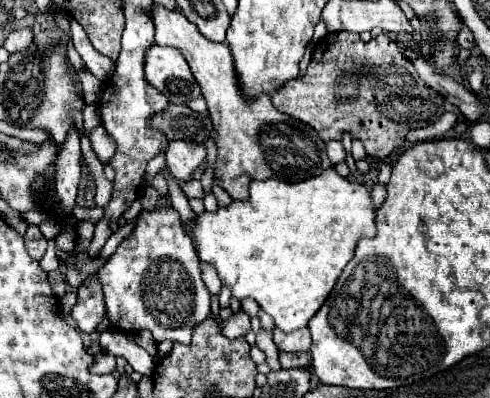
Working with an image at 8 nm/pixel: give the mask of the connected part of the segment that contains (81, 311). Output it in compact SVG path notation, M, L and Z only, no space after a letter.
M89 276L77 290L77 304L71 310L71 316L75 318L81 332L91 334L97 330L105 316L105 302L103 302L103 290L97 276Z

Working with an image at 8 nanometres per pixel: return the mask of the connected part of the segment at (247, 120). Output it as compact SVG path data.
M151 4L149 14L155 24L155 42L159 46L177 48L201 86L213 128L217 132L217 162L213 166L213 178L221 184L221 188L227 190L231 198L247 200L251 180L277 178L285 182L299 182L319 176L323 170L331 168L325 142L315 130L311 130L311 126L275 110L267 94L255 100L249 100L241 94L227 44L215 44L207 40L179 10L167 10L159 4Z

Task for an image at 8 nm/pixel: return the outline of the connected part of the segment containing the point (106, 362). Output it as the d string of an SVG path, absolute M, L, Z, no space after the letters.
M101 352L99 356L95 356L95 362L91 366L91 370L99 372L99 374L111 374L115 370L115 356Z

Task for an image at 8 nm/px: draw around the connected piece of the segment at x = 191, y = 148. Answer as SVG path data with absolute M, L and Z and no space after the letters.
M171 140L167 146L167 168L179 182L193 180L195 168L205 160L205 146L184 140Z

